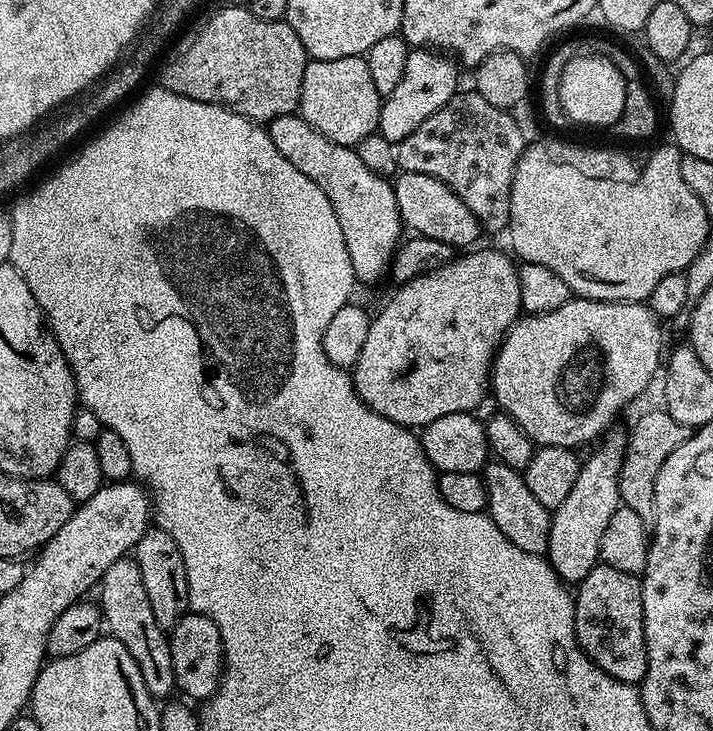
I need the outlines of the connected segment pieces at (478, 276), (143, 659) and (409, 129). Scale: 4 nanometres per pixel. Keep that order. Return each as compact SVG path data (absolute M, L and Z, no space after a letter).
M492 248L476 251L465 251L433 272L423 272L413 280L403 281L397 287L400 289L385 302L384 309L371 317L366 343L362 345L362 354L358 354L358 362L350 375L356 393L364 399L366 406L390 418L390 422L420 430L434 422L434 418L476 410L484 396L486 400L489 395L496 351L506 333L520 319L522 309L513 257L507 251L495 252Z
M131 555L123 556L102 574L99 592L98 603L104 614L107 635L113 636L122 642L122 646L126 646L126 650L130 650L130 658L138 662L142 682L146 682L146 690L150 690L153 700L167 701L171 697L168 695L177 691L174 666L170 662L169 633L160 625L158 618L154 618L154 609L150 607L150 597L146 595L146 586L142 582L142 570L138 570Z
M432 50L409 51L406 70L402 70L398 86L394 86L394 90L383 97L378 132L393 142L406 138L406 134L414 134L414 130L418 130L418 126L426 122L430 114L434 114L434 110L446 106L446 102L450 102L450 98L456 95L458 85L455 67L457 65L447 55L437 54Z

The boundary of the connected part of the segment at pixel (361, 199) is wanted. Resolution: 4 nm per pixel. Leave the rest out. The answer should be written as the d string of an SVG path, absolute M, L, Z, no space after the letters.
M299 114L279 116L267 121L266 127L270 142L278 146L282 158L302 170L302 174L330 198L330 206L334 206L334 214L338 214L338 226L342 226L346 250L350 250L350 262L357 281L361 285L372 284L383 272L385 275L402 240L395 187L385 177L368 169L355 147L330 142Z

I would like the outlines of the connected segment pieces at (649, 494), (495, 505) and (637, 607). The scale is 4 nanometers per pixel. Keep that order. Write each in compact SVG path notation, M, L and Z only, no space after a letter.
M656 406L653 412L644 412L636 420L632 432L627 433L628 445L622 458L622 470L618 474L618 490L623 507L634 510L642 522L649 526L656 523L656 499L654 490L658 482L658 470L662 470L662 462L674 454L674 450L682 442L691 438L693 429L682 426L675 418L665 412L663 407Z
M499 462L489 463L483 469L482 475L488 495L486 511L498 526L498 530L502 530L502 534L506 534L506 538L510 538L510 542L514 542L518 550L526 554L544 556L548 550L548 535L552 518L549 509L543 508L538 498L530 494L530 486L526 486L523 475Z
M603 562L586 574L574 592L574 630L581 650L606 674L618 678L618 682L639 685L646 674L646 634L644 633L644 611L642 610L642 580L640 576L626 574L626 570L614 570Z

